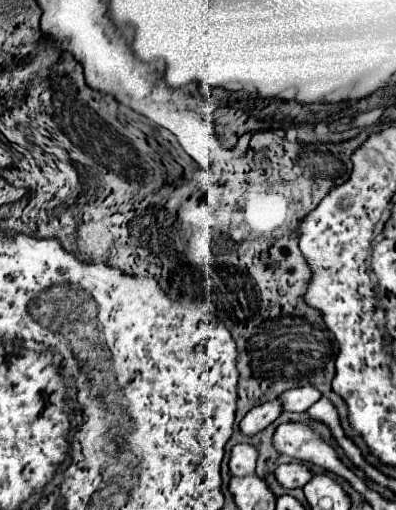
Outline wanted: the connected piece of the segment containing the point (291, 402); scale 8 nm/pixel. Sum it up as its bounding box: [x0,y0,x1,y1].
[278,387,320,413]

